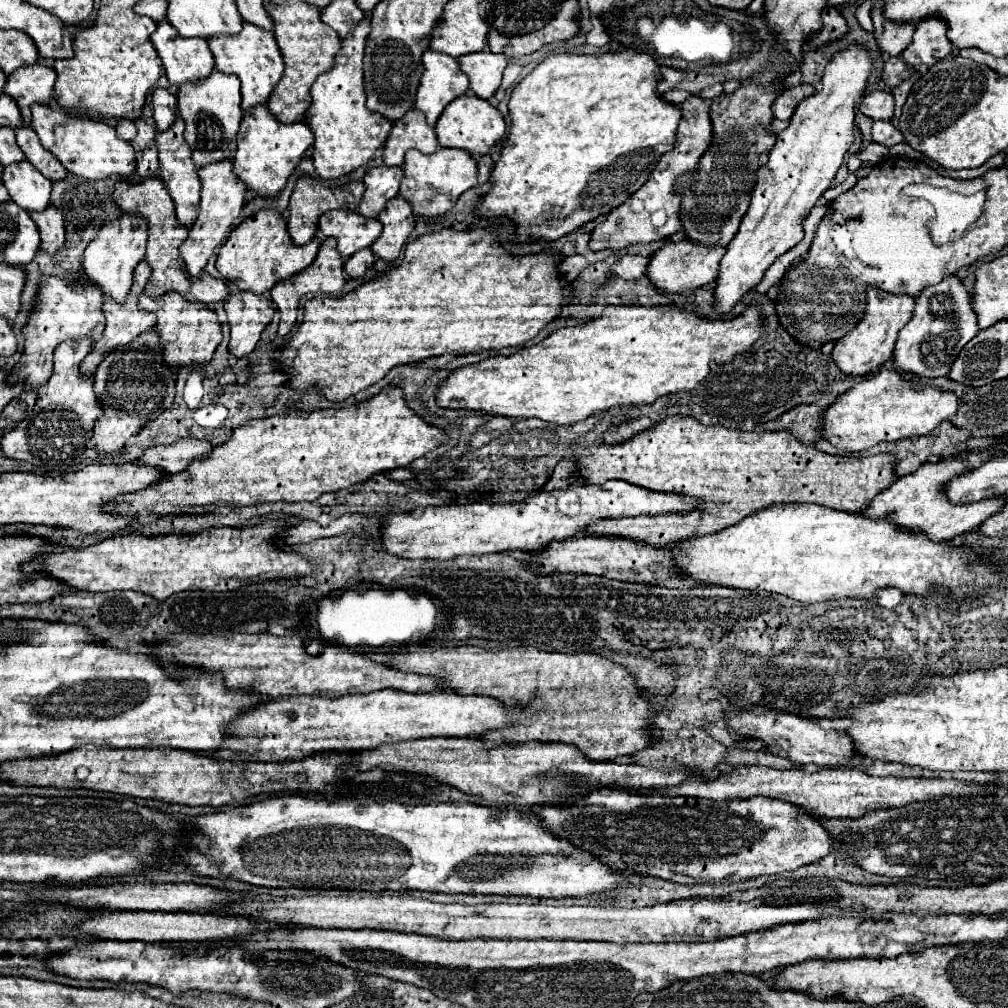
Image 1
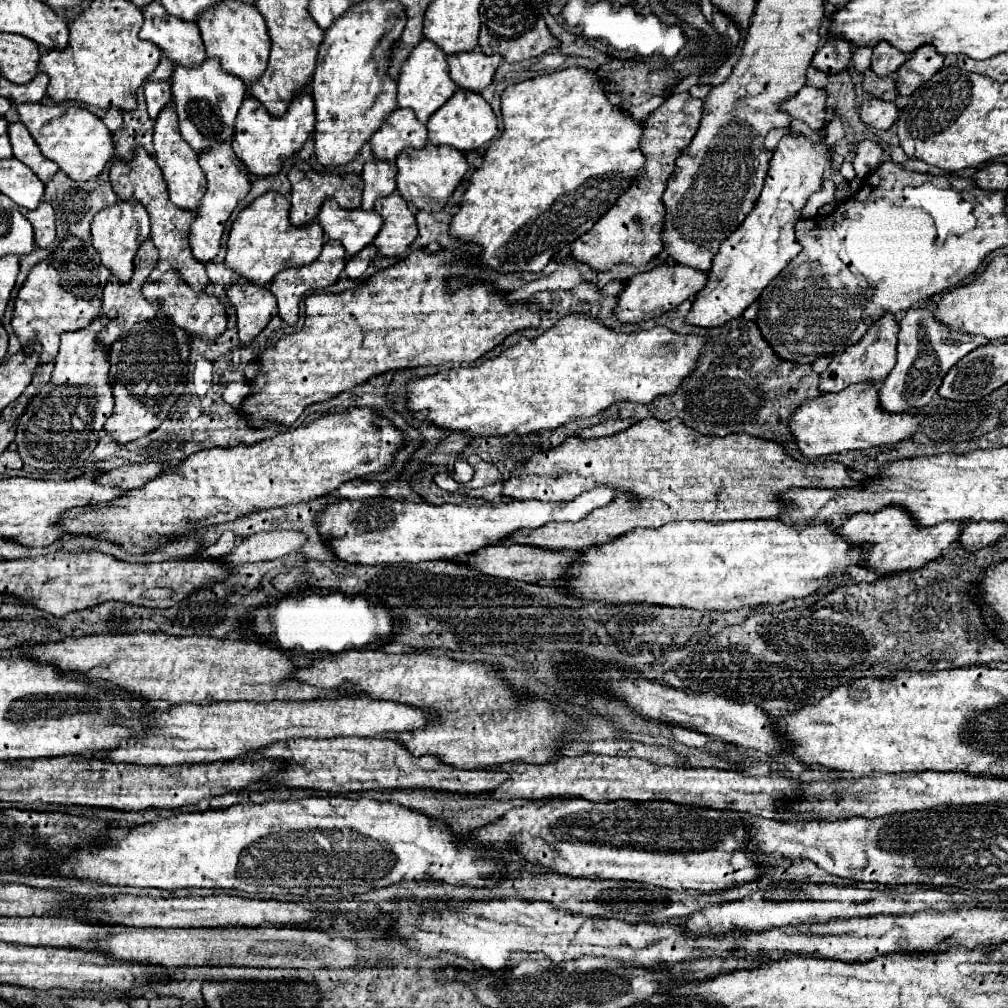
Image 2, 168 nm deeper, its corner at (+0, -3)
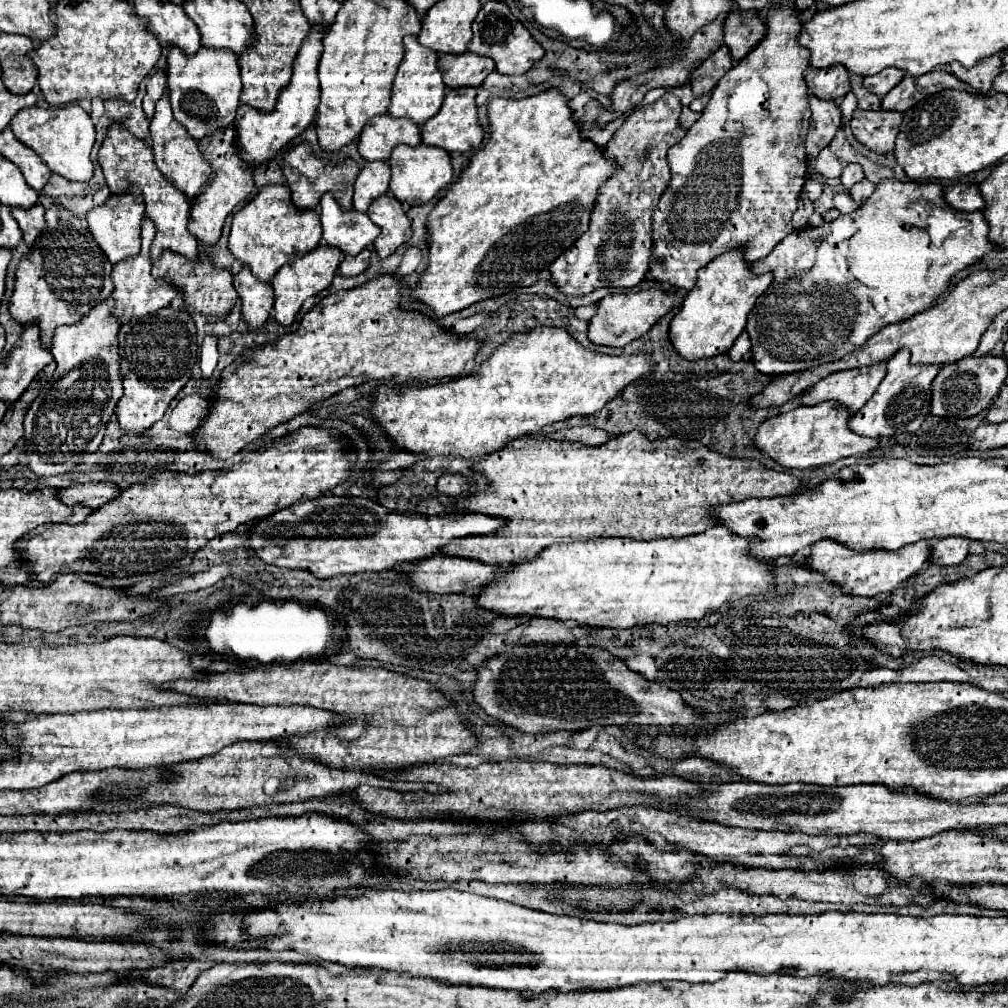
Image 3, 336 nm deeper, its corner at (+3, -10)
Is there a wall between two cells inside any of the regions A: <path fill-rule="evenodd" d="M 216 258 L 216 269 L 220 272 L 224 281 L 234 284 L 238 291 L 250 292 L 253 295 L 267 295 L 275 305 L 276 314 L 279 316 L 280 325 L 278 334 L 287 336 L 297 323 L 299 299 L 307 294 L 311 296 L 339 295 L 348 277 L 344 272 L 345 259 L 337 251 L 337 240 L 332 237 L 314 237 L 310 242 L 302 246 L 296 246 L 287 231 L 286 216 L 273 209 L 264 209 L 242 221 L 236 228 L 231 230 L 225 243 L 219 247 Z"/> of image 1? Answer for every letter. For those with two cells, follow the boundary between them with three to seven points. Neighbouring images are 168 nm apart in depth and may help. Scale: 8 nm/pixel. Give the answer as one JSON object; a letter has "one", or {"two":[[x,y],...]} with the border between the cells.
{"A":{"two":[[322,238],[311,262],[301,271],[282,279],[267,294]]}}

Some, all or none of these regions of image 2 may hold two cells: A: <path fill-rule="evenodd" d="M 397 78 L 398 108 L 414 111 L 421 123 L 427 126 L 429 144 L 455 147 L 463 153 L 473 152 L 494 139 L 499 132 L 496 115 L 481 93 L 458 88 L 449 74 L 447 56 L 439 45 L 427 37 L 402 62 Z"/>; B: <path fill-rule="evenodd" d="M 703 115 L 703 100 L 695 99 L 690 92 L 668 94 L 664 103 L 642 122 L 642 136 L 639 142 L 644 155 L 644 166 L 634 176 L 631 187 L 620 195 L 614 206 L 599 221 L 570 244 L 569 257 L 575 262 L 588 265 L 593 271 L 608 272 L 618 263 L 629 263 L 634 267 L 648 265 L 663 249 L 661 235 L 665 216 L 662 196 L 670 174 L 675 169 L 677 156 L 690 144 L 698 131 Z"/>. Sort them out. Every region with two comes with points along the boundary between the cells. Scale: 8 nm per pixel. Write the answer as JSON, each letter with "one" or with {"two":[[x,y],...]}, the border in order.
{"A":{"two":[[458,88],[441,106],[425,124]]},"B":"one"}

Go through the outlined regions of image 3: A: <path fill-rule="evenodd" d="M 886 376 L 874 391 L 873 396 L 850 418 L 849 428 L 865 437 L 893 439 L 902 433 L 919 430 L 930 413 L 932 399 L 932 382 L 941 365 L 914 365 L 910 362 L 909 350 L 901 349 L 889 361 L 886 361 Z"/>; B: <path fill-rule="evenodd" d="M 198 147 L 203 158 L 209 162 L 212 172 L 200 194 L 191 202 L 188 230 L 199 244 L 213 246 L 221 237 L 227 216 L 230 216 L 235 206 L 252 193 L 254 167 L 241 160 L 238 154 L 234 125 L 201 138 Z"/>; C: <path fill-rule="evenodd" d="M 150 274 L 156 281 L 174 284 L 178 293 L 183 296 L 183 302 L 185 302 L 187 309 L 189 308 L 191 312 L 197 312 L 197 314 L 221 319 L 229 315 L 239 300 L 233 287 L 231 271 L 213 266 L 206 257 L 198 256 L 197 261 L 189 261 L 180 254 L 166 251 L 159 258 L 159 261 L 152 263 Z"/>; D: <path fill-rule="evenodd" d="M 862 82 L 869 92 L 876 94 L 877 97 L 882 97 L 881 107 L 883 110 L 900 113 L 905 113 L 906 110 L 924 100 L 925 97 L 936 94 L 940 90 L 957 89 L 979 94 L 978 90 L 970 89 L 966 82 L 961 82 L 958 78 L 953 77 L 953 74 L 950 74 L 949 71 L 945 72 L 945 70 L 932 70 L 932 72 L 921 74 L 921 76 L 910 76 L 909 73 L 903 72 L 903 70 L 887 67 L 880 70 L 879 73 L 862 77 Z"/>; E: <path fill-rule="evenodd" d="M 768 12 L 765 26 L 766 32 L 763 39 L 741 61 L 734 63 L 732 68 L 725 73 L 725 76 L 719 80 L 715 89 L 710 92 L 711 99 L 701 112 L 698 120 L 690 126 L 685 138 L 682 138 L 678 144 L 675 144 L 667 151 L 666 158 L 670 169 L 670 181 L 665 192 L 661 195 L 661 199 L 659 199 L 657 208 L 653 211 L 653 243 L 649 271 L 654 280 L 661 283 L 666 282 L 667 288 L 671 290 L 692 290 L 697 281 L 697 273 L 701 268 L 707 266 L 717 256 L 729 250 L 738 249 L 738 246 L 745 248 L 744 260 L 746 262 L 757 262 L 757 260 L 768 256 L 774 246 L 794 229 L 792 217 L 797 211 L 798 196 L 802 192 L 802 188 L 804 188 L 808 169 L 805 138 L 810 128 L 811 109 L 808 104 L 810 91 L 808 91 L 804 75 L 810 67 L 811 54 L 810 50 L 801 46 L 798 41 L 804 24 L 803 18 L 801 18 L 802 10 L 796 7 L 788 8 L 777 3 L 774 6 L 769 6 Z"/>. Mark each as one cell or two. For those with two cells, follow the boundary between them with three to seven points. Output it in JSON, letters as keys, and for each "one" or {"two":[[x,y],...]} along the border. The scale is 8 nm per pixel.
{"A":"one","B":"one","C":"one","D":{"two":[[906,73],[894,86],[882,97]]},"E":"one"}

